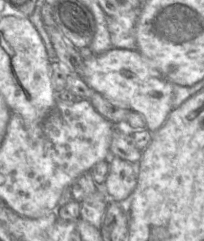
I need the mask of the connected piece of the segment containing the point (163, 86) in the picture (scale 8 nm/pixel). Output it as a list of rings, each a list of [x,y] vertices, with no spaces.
[[[112,48],[102,54],[83,60],[81,78],[95,92],[111,101],[125,104],[143,116],[146,128],[153,134],[166,121],[173,109],[173,86],[157,69],[151,66],[137,50]]]

